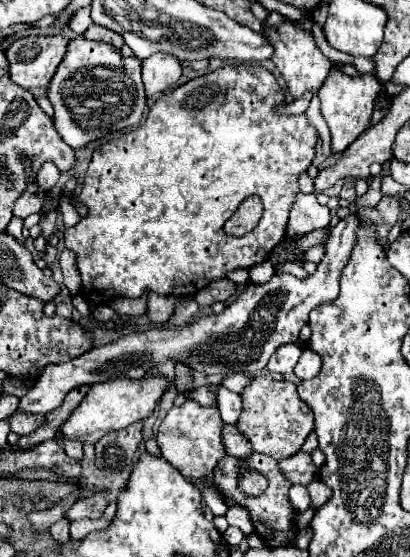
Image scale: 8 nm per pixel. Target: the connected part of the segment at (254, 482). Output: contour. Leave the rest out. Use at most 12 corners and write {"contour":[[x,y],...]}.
{"contour":[[243,470],[240,489],[246,495],[260,495],[268,481],[260,473]]}

